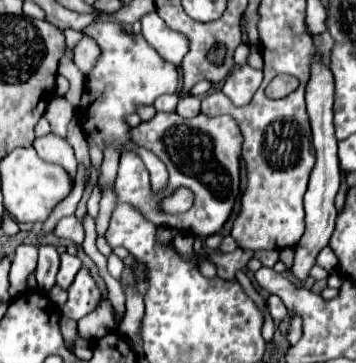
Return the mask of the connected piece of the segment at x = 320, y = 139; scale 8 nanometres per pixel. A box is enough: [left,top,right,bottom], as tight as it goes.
[291,52,339,280]

